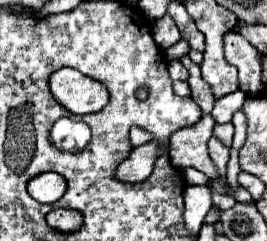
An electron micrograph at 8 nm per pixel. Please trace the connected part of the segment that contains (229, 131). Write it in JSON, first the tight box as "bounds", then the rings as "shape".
{"bounds":[213,122,233,146],"shape":[[[227,122],[227,124],[215,124],[213,128],[213,136],[219,138],[223,144],[231,146],[231,138],[233,138],[233,124]]]}

